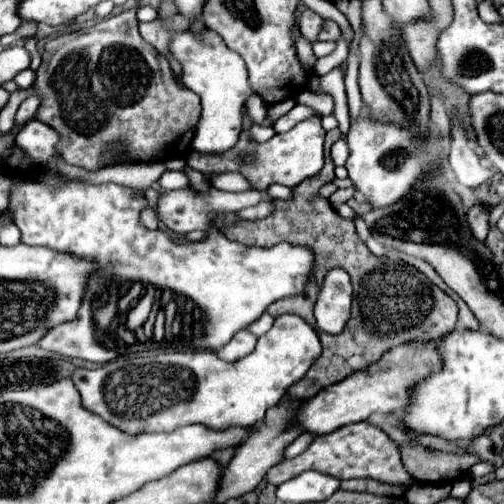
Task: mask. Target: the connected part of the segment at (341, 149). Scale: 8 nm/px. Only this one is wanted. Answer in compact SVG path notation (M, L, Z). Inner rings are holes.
M340 138L340 140L332 146L332 160L334 160L336 166L344 166L346 158L348 158L348 144L346 144L346 140Z

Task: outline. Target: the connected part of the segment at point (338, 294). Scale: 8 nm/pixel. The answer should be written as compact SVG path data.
M334 268L326 274L320 296L316 300L314 316L318 328L328 334L338 334L350 320L350 308L352 308L350 276L344 270Z

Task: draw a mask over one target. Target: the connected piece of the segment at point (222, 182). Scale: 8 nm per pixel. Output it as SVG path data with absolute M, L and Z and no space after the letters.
M229 172L221 174L212 174L210 176L212 184L220 190L230 190L230 192L244 192L244 190L254 190L252 184L239 172Z

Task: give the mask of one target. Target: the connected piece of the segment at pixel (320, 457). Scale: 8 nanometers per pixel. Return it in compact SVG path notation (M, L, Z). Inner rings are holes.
M348 424L344 428L338 428L336 432L318 436L306 452L302 452L296 458L282 460L278 466L270 468L266 474L268 482L274 486L306 472L306 470L318 470L324 474L332 474L340 480L348 478L374 478L380 482L390 482L390 484L414 484L414 478L404 470L402 460L400 460L400 450L388 434L384 434L380 428L372 424Z

